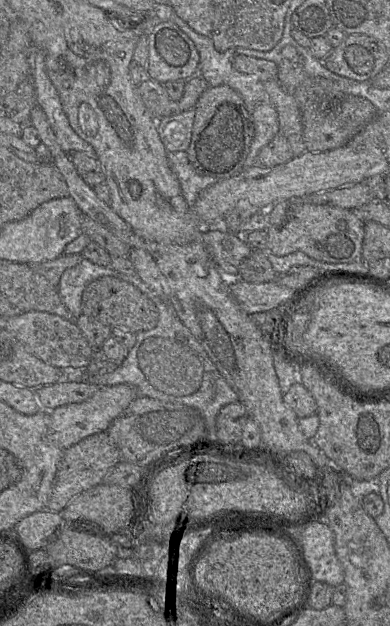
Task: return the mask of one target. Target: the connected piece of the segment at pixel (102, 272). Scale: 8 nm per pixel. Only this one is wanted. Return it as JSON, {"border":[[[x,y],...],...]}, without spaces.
{"border":[[[87,258],[79,264],[67,269],[61,276],[58,291],[60,298],[68,310],[78,318],[82,312],[82,294],[85,287],[102,276],[113,276],[124,280],[123,275],[117,274],[110,266],[100,266]]]}

